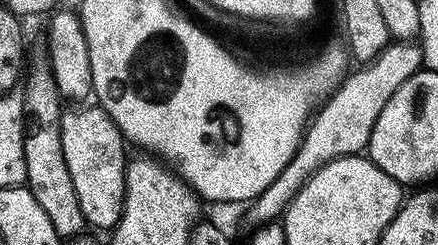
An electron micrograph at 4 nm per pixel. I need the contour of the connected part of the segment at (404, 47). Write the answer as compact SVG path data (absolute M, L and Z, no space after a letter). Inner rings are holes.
M393 41L375 58L358 66L358 71L350 70L341 80L341 86L314 114L301 144L297 146L295 157L291 157L283 173L246 208L247 219L253 223L252 226L258 227L263 223L278 220L303 184L311 175L323 169L323 165L348 155L362 154L368 148L369 138L375 129L375 121L379 121L379 113L383 113L383 105L391 101L395 89L399 89L403 81L410 79L416 71L422 70L422 67L421 49L416 42Z

